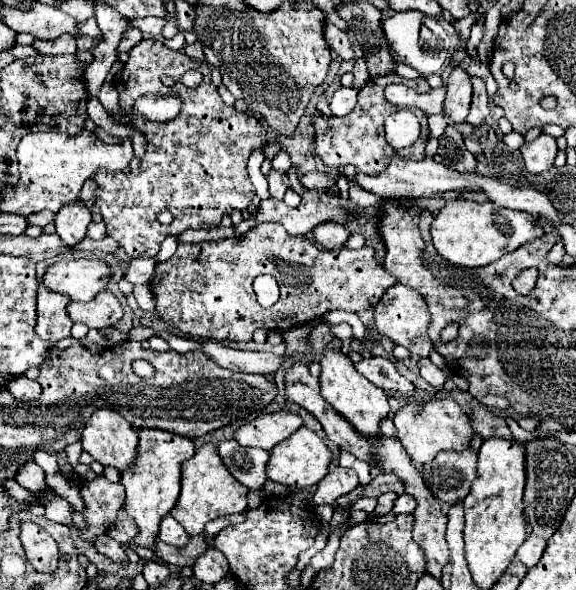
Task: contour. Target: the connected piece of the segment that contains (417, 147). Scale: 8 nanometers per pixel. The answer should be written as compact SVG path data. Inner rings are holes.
M415 109L414 112L421 124L419 139L417 139L411 147L400 149L397 153L400 154L400 157L406 159L421 160L425 157L425 143L427 143L427 137L429 137L429 131L427 131L427 117L425 117L425 113L420 109Z

